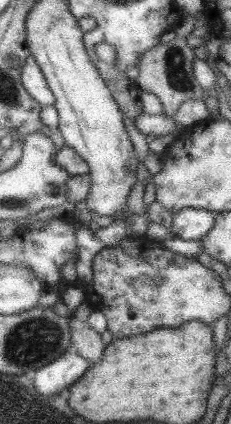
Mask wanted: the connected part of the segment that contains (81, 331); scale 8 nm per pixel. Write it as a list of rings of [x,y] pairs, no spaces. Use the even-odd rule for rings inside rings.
[[[71,317],[68,322],[70,327],[71,349],[86,358],[89,363],[98,362],[104,352],[104,344],[100,341],[100,333],[94,332],[86,321],[80,322]]]

